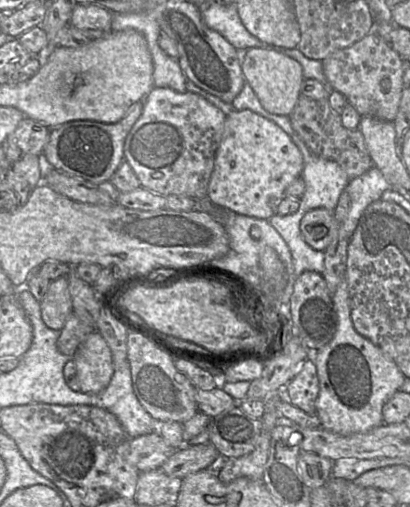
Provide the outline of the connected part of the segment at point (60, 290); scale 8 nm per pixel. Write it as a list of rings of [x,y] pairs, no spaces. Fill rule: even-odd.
[[[67,276],[50,282],[45,297],[40,302],[41,317],[46,326],[61,330],[68,316],[73,312],[72,299]]]

